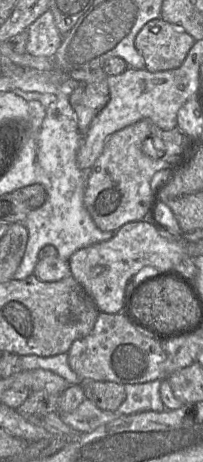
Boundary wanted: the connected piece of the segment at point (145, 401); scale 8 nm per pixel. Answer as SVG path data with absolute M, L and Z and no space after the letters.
M163 379L136 384L124 384L126 399L115 411L119 415L130 415L139 412L163 412L165 406L160 396L160 385Z

